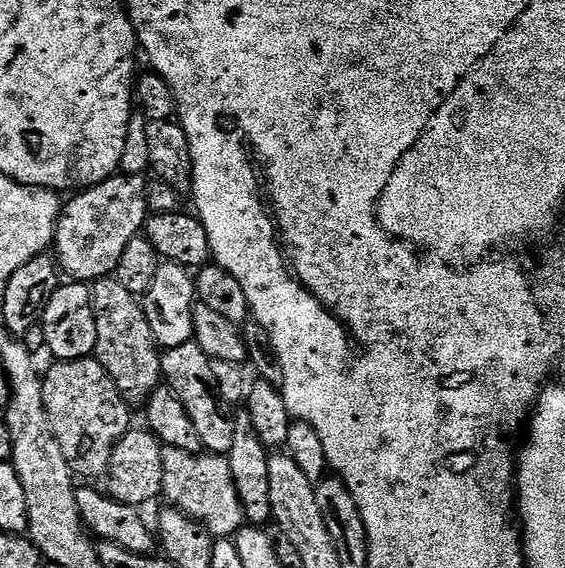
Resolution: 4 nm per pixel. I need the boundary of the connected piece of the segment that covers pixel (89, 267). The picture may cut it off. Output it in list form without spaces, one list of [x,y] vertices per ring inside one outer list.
[[[114,175],[90,189],[78,192],[70,201],[64,202],[61,218],[57,221],[57,234],[53,236],[52,248],[57,249],[55,259],[62,274],[77,283],[92,283],[100,281],[102,277],[116,274],[119,259],[123,259],[123,251],[127,243],[135,239],[144,230],[149,211],[149,186],[144,176]]]

